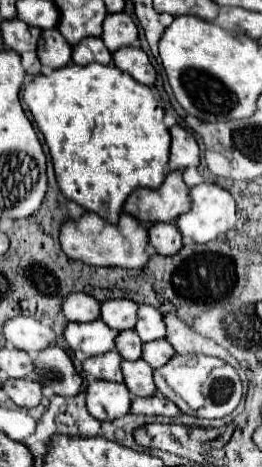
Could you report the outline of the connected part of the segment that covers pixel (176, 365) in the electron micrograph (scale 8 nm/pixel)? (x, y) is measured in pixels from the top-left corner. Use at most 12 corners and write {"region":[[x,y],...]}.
{"region":[[174,355],[158,393],[184,415],[226,417],[242,399],[232,365]]}

